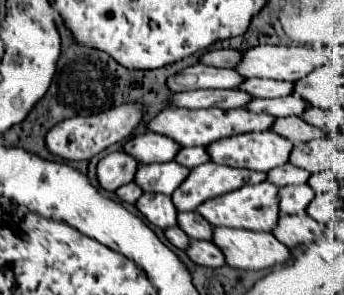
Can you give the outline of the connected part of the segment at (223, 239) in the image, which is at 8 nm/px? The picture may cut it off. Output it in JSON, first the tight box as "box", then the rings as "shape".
{"box":[213,228,291,270],"shape":[[[213,228],[213,242],[225,254],[225,262],[241,270],[263,270],[285,264],[291,256],[271,232],[253,232],[239,228]]]}

